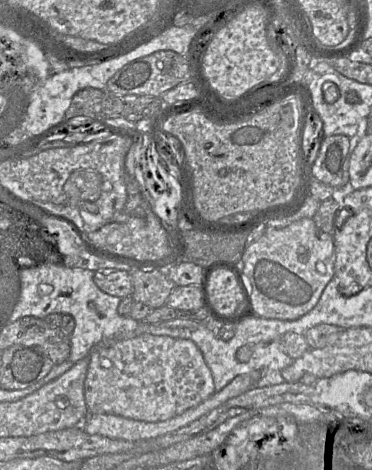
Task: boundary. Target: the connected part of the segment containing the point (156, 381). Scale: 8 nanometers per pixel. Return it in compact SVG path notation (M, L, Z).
M142 334L130 339L117 339L110 345L97 345L89 354L89 366L84 382L84 395L89 414L114 414L124 418L144 421L160 422L171 419L184 411L200 404L215 393L212 373L207 366L202 352L189 339L174 338L165 335Z

